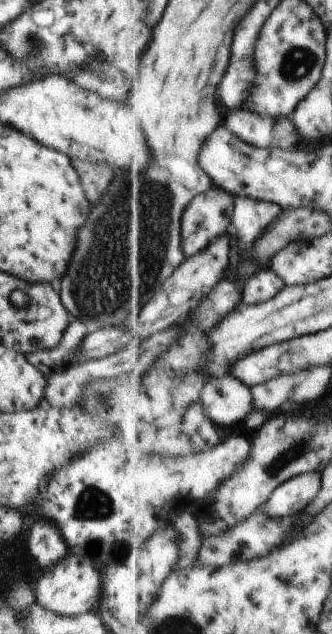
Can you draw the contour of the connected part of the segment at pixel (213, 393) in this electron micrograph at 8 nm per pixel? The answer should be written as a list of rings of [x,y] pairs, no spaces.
[[[231,374],[209,379],[202,399],[211,420],[225,427],[245,422],[256,411],[253,388]]]

